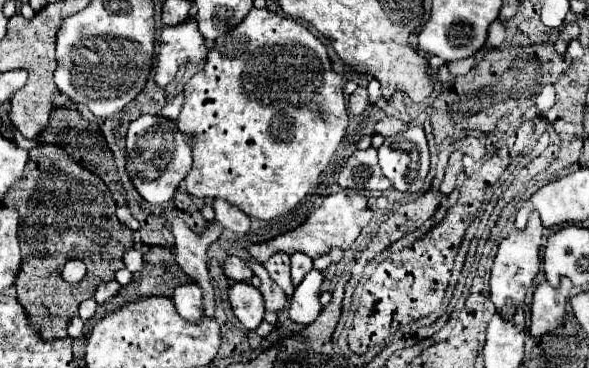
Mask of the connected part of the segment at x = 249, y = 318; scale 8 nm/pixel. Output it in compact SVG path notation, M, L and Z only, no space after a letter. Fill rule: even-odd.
M234 282L230 286L230 302L236 318L246 330L256 330L264 320L264 296L250 282Z

